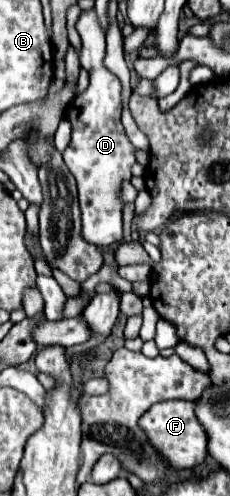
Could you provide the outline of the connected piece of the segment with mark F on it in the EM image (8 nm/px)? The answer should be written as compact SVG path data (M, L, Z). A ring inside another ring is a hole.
M160 401L154 403L140 419L140 427L146 431L150 443L162 451L162 457L178 469L192 469L208 457L208 433L196 419L194 401Z

